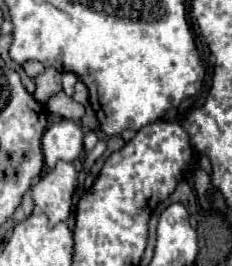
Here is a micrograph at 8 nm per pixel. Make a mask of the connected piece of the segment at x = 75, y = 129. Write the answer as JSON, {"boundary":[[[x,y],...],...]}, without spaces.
{"boundary":[[[61,119],[51,125],[43,135],[43,155],[49,169],[57,161],[75,161],[83,155],[83,129],[69,119]]]}

